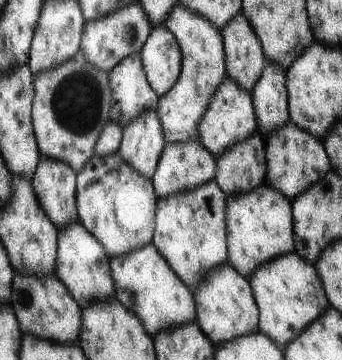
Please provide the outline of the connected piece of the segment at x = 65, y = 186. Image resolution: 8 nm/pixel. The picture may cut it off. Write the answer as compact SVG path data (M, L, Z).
M40 154L40 163L33 177L34 193L40 207L57 229L79 219L76 177L76 171L72 171L68 163L60 163L60 159L46 159Z

